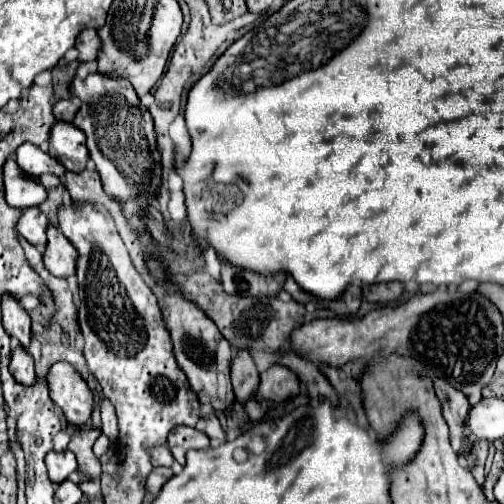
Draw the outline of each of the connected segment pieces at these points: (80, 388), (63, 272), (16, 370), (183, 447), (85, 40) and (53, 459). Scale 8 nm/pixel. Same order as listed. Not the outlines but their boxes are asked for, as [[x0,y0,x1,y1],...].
[[48,362,94,426],[44,226,76,278],[10,346,36,386],[168,426,210,464],[76,28,100,62],[46,450,78,484]]

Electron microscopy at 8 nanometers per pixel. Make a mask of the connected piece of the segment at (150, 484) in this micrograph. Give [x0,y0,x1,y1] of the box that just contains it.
[146,468,172,496]

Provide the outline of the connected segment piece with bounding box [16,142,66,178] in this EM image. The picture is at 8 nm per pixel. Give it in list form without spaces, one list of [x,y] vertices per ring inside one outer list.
[[[30,142],[22,144],[16,150],[16,162],[18,162],[18,166],[22,168],[24,174],[36,176],[36,178],[44,172],[54,174],[54,176],[62,176],[66,172],[64,166],[58,160],[54,160],[52,156],[48,156],[46,152],[42,152],[38,146],[34,146]]]

